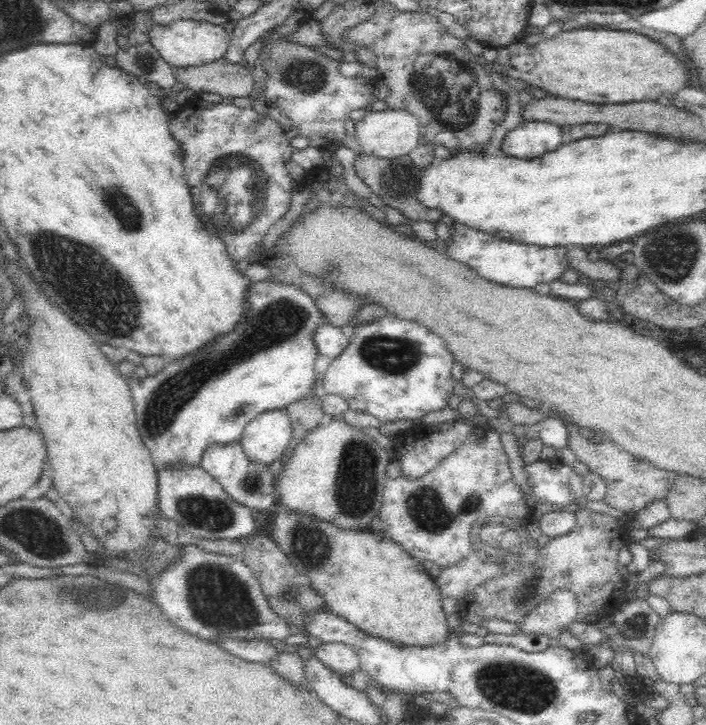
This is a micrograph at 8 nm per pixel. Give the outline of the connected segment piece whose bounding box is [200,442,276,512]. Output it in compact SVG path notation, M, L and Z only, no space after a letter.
M240 442L228 444L228 446L208 448L208 452L204 452L200 468L206 474L210 474L214 480L218 480L224 486L224 490L230 494L230 498L236 500L238 504L244 504L244 506L248 506L248 508L252 508L256 512L268 510L268 508L272 508L272 512L276 512L276 496L274 496L276 476L272 474L272 470L268 466L250 462L248 456L244 454Z

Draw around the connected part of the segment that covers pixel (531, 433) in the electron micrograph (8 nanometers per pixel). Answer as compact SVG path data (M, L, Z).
M546 418L534 426L516 426L514 428L514 436L518 440L526 440L526 442L532 442L536 438L540 438L540 442L546 446L546 448L552 448L552 450L564 450L568 448L568 442L570 442L570 436L568 436L568 422L562 420L562 418Z

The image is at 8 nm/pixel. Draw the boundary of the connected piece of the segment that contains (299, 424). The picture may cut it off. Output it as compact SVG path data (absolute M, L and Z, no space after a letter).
M306 398L306 400L300 400L296 404L290 404L286 408L286 412L288 412L288 418L290 418L290 424L292 424L292 440L290 440L290 446L286 448L286 452L282 456L284 466L290 462L296 446L306 436L310 436L310 432L320 428L322 418L324 418L324 410L318 410L318 404L316 404L314 398Z

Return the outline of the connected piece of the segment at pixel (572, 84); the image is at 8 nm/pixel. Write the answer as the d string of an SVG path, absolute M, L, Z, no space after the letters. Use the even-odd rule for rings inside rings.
M574 28L574 30L562 30L554 36L542 36L540 38L540 44L530 44L530 42L522 42L522 40L516 40L504 48L496 48L498 50L498 56L494 58L494 68L496 70L502 70L506 76L512 76L516 80L522 80L522 82L528 82L532 88L540 88L544 90L548 96L554 96L554 98L566 98L566 100L582 100L582 102L594 102L594 104L620 104L620 102L638 102L638 100L656 100L662 92L678 92L682 86L686 86L688 82L688 68L676 60L674 54L670 54L664 46L660 46L658 42L642 36L642 34L636 34L636 32L628 32L628 30L592 30L592 28ZM512 58L516 58L516 62L534 62L534 66L530 64L528 70L524 68L516 68L512 64Z

